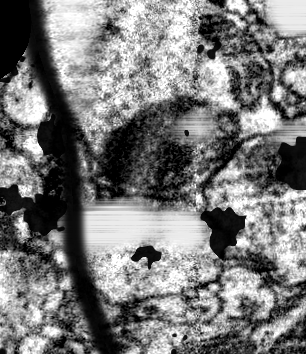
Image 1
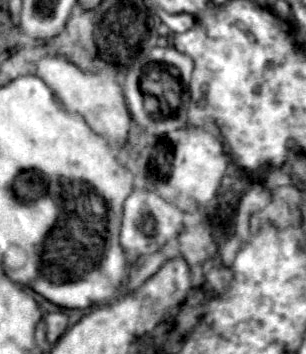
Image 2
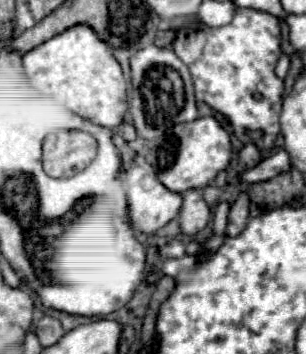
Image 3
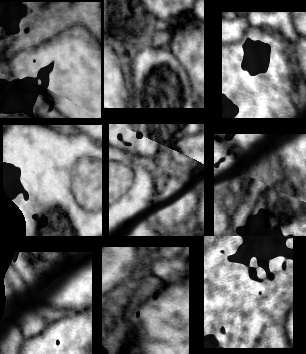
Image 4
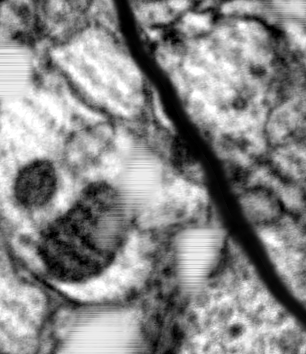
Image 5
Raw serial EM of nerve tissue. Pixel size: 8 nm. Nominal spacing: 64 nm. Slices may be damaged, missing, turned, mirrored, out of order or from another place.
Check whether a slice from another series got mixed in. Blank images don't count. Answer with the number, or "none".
1

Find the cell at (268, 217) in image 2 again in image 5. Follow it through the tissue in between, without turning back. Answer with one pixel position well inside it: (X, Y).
(259, 209)

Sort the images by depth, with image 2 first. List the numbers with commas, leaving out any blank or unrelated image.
2, 5, 3, 4

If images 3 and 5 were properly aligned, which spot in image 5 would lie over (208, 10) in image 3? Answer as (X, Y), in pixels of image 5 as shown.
(187, 21)

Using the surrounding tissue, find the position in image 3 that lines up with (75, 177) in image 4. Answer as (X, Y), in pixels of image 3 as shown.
(42, 146)

